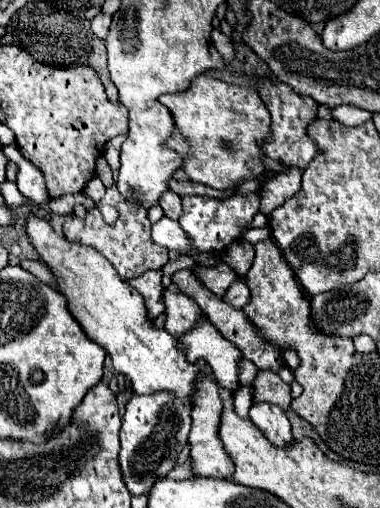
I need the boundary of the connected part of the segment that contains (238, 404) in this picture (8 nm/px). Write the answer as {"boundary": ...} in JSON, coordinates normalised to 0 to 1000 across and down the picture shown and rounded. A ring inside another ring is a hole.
{"boundary":[[[653,760],[632,764],[632,772],[621,772],[616,780],[616,811],[632,819],[632,823],[658,823],[653,819],[653,807],[658,807],[663,791],[653,787]]]}

